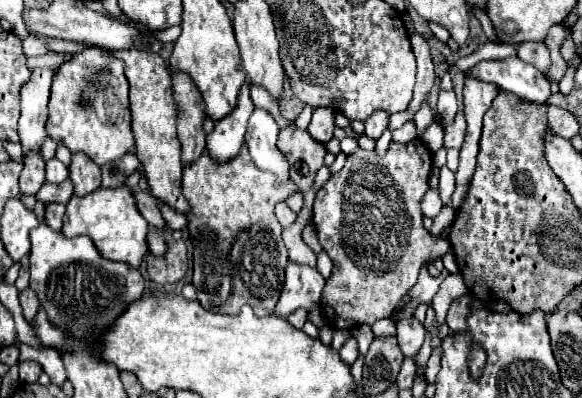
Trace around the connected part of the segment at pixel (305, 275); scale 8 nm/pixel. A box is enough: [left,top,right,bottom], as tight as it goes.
[276,262,324,318]

